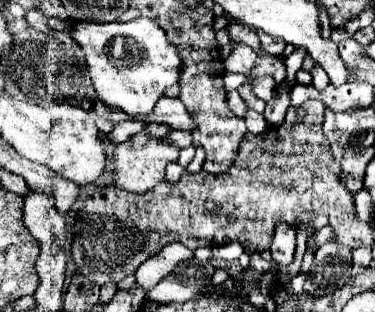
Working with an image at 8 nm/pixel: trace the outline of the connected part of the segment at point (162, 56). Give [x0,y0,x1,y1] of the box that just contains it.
[57,18,181,114]

